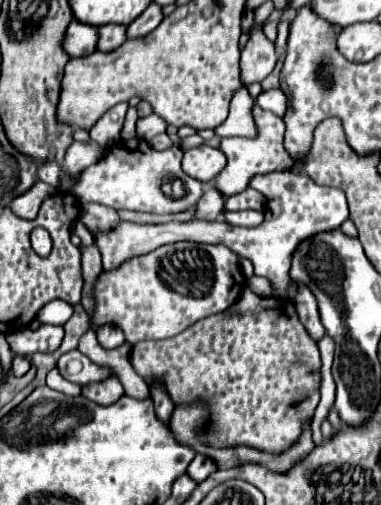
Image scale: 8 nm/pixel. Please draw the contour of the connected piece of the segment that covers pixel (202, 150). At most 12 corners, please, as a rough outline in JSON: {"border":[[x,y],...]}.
{"border":[[207,144],[185,150],[183,172],[211,182],[225,166],[221,150]]}

